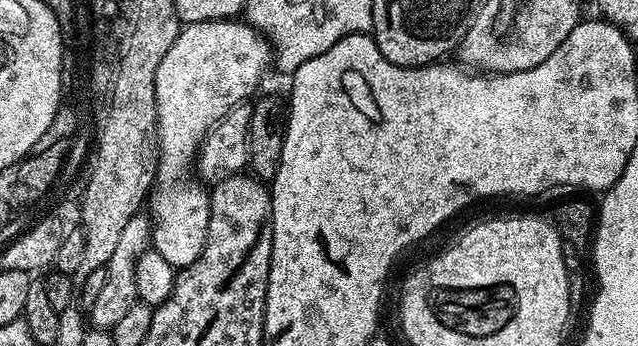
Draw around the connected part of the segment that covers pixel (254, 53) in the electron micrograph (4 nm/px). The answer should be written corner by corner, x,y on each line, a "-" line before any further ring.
223,20
220,22
187,22
185,25
181,27
178,31
178,35
176,36
176,40
172,44
172,48
168,48
168,52
164,52
164,60
160,60
160,68
156,68
156,84
154,87
156,88
156,116
158,117
158,172
156,175
156,185
153,187
152,190
152,197
149,199
148,202
148,214
149,217
152,219
152,248
156,252
160,252
160,256
164,256
164,260
168,260
168,264
172,264
176,268
181,268
183,266
187,266
188,264
192,264
192,260
196,260
196,256
200,256
200,252
204,250
204,240
208,236
208,220
210,219
210,196
207,190
207,187
203,185
201,181
193,182
192,179
189,178
190,170
192,174
192,167
195,165
197,156
198,156
198,147
201,146
203,140
206,138
206,133
210,131
215,124
217,124
226,113
229,112
232,108
236,108
237,106
243,105
247,100
253,99
255,97
254,89
258,86
258,81
262,78
262,73
266,70
266,65
271,65
272,62
272,43
266,35
261,34
260,31
254,29
253,26
250,25
249,22
245,20

